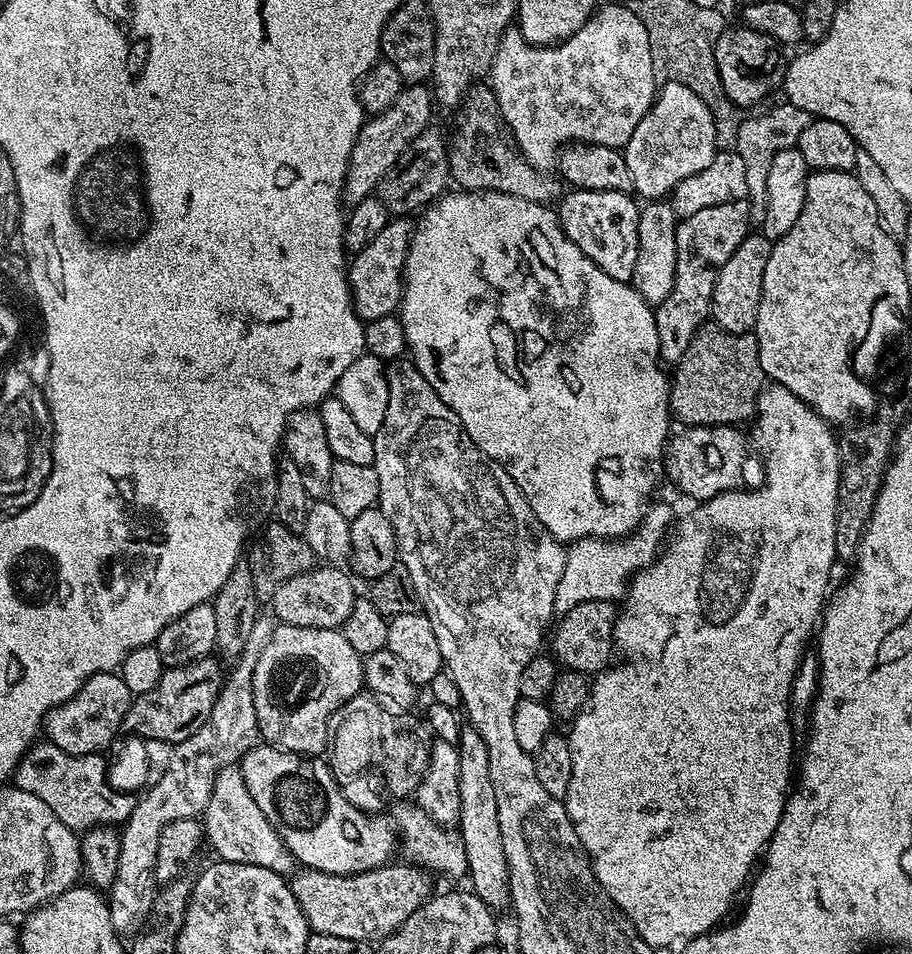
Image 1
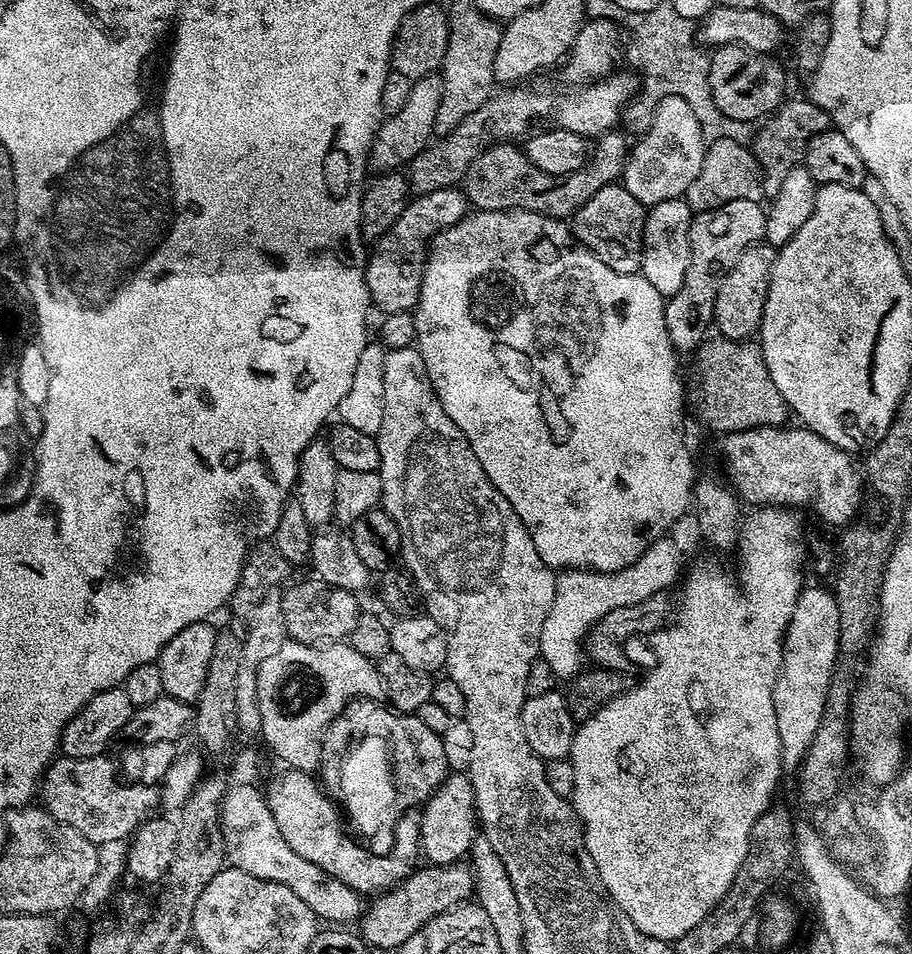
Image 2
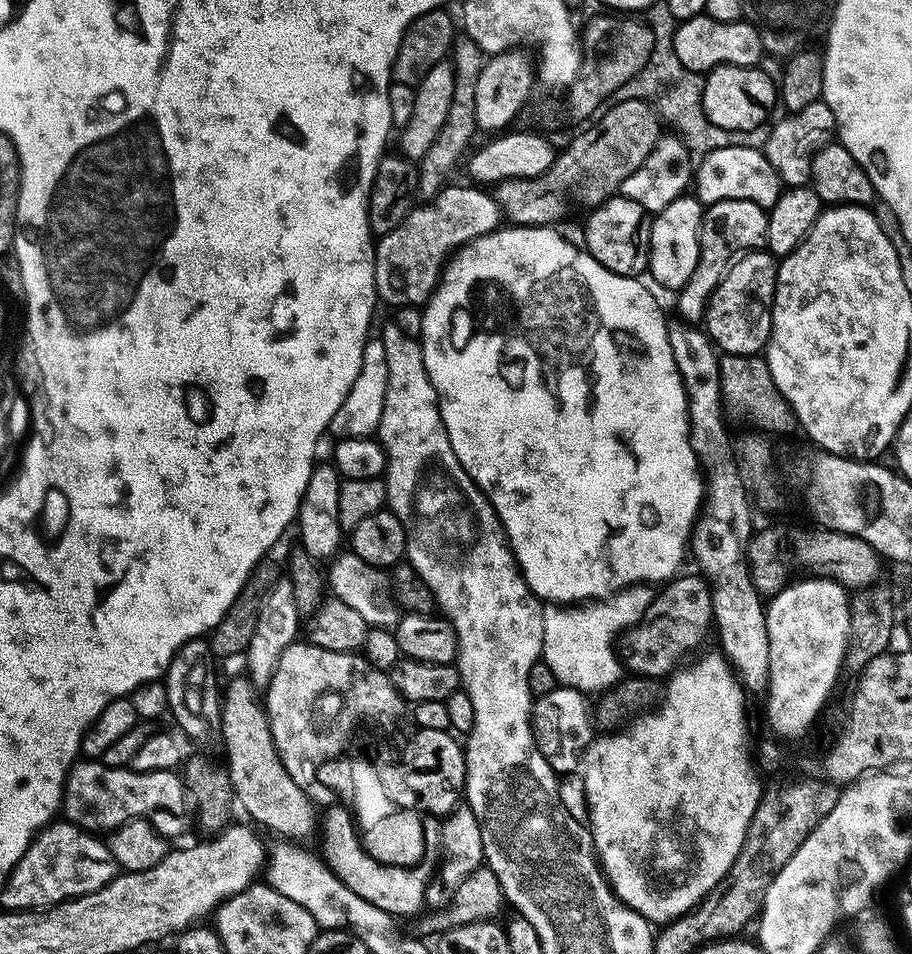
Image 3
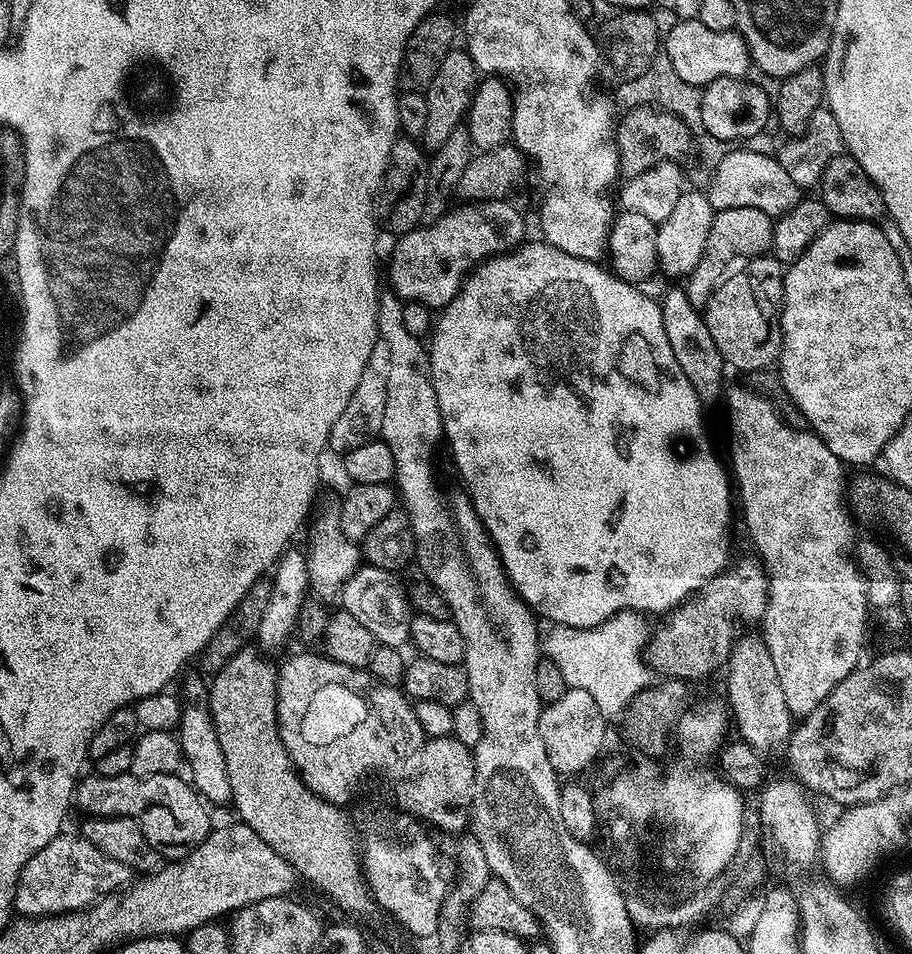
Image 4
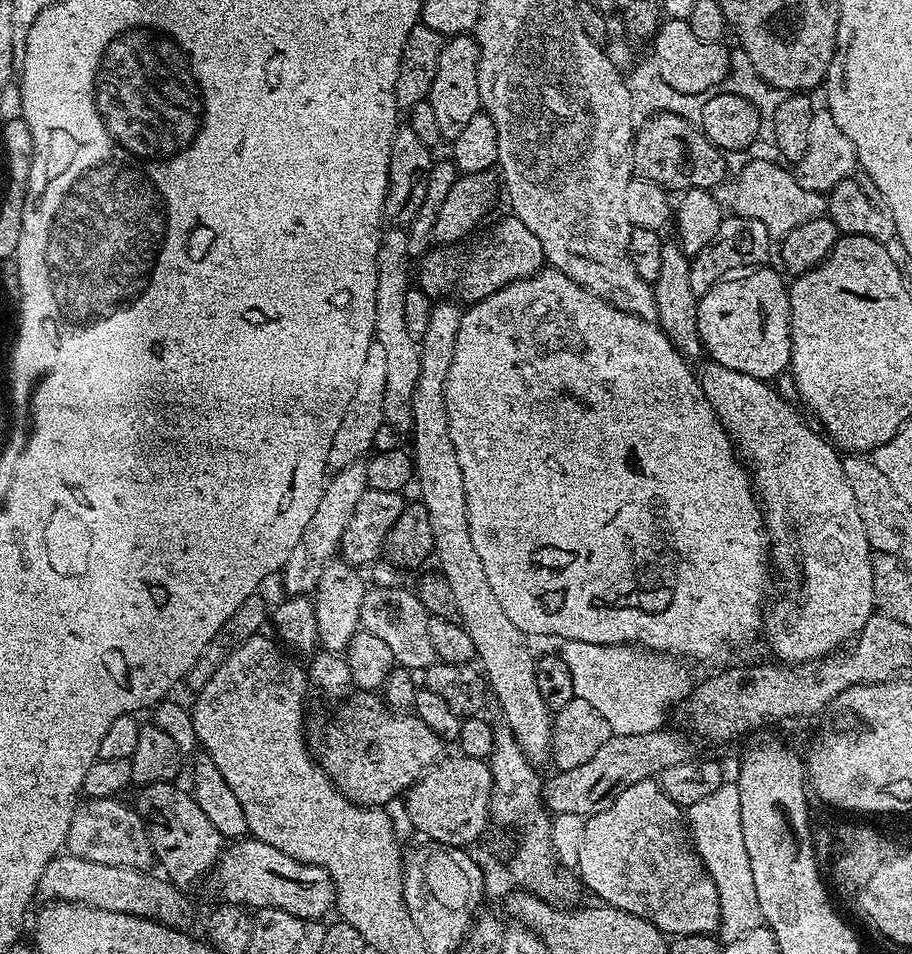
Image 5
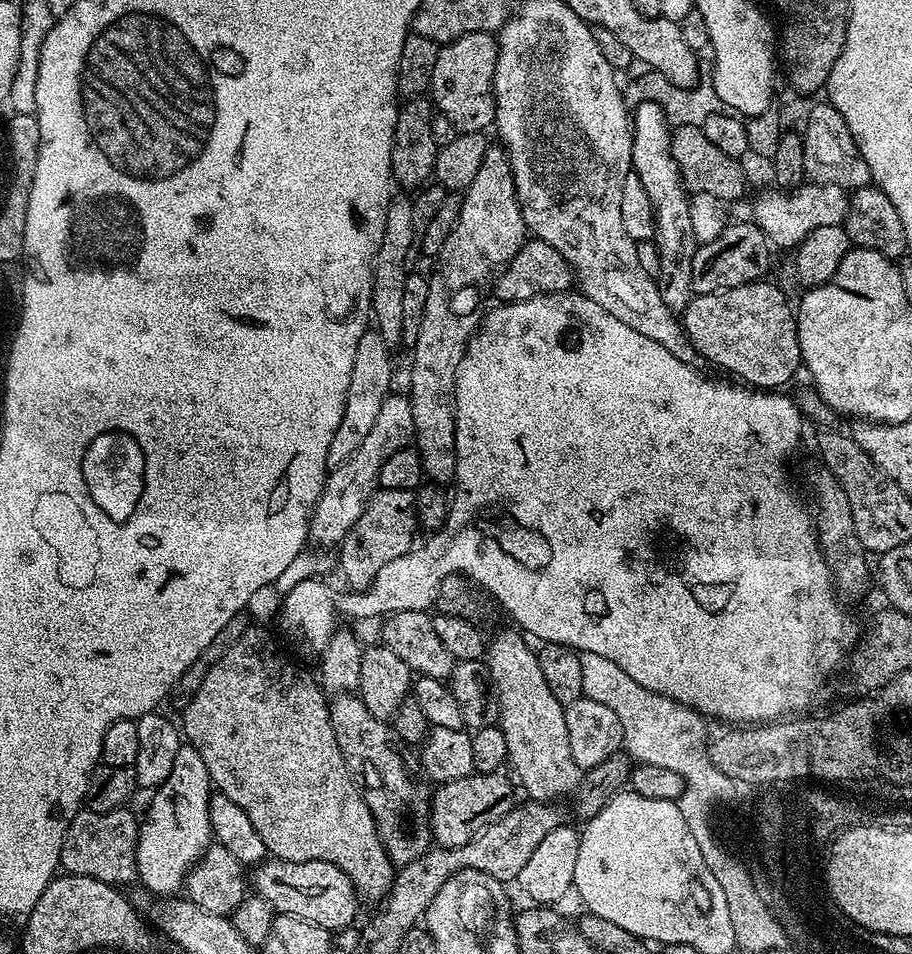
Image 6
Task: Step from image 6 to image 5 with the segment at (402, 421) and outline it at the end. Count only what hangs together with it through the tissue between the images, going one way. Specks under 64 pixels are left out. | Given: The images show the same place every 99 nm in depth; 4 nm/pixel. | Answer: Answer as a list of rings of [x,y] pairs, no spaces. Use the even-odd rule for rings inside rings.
[[[354,462],[348,468],[341,468],[336,476],[324,485],[324,493],[318,502],[318,510],[314,510],[314,518],[302,530],[302,538],[298,538],[298,546],[290,550],[290,558],[286,558],[282,569],[284,576],[284,588],[289,597],[307,597],[315,593],[318,578],[322,576],[322,570],[328,561],[333,559],[340,547],[342,530],[346,528],[346,522],[350,522],[350,514],[354,514],[354,505],[364,493],[366,476],[364,464]]]

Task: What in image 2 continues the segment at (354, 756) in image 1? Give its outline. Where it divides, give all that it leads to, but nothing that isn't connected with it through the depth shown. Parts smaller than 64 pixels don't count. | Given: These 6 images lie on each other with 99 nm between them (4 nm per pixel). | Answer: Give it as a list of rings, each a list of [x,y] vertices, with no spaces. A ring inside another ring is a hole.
[[[370,699],[351,700],[343,708],[342,714],[328,727],[323,740],[323,752],[320,759],[320,778],[329,792],[329,795],[343,808],[349,825],[364,838],[366,849],[373,856],[384,856],[393,848],[396,840],[396,824],[401,818],[402,808],[399,808],[401,793],[394,779],[391,769],[391,761],[387,753],[377,754],[378,745],[383,738],[385,741],[386,731],[392,725],[395,711],[384,705],[381,701]]]

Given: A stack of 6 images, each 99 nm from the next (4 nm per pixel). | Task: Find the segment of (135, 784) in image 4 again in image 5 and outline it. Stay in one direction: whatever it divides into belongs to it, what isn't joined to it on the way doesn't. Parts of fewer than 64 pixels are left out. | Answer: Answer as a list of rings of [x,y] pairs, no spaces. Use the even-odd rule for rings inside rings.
[[[168,781],[166,783],[150,783],[141,785],[134,799],[135,811],[143,816],[150,813],[167,822],[168,827],[153,827],[151,848],[153,857],[162,866],[165,877],[173,881],[180,891],[187,891],[188,887],[199,880],[202,873],[208,871],[220,859],[224,848],[224,837],[211,825],[210,818],[203,813],[202,808],[191,796],[191,793],[178,787],[178,784]]]

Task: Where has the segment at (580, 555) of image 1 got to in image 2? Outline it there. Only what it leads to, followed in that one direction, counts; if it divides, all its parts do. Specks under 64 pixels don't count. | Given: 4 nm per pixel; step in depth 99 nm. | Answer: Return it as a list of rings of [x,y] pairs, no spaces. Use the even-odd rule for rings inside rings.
[[[668,534],[659,536],[645,550],[642,558],[617,572],[570,568],[557,575],[554,602],[550,606],[550,614],[546,614],[546,622],[542,622],[539,655],[539,659],[545,660],[550,670],[554,670],[557,681],[567,682],[579,675],[585,667],[588,631],[606,614],[610,614],[610,610],[618,610],[618,606],[634,606],[638,602],[646,602],[646,598],[654,594],[668,592],[671,584],[675,585],[681,579],[680,563],[684,556],[672,538]]]

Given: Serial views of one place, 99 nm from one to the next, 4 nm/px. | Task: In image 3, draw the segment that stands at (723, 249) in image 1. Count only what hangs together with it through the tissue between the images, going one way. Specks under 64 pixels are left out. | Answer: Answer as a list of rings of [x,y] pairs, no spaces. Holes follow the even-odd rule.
[[[723,200],[707,205],[700,223],[700,257],[698,266],[694,266],[694,274],[690,274],[690,282],[675,293],[676,308],[679,319],[685,324],[699,325],[704,319],[712,291],[720,285],[727,274],[728,267],[734,260],[739,260],[745,252],[763,249],[768,243],[766,226],[768,212],[754,202],[741,200]]]

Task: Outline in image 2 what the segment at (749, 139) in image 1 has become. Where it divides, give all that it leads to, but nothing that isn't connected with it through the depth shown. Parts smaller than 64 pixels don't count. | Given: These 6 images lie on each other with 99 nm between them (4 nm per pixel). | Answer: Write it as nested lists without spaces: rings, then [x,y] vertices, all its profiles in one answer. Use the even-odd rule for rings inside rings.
[[[785,99],[780,107],[757,127],[761,127],[757,132],[755,129],[751,137],[750,147],[760,163],[765,193],[776,193],[782,178],[786,178],[786,174],[790,174],[790,170],[803,161],[804,151],[812,135],[815,132],[825,132],[830,127],[828,115],[818,105],[813,104],[811,99],[803,99]]]

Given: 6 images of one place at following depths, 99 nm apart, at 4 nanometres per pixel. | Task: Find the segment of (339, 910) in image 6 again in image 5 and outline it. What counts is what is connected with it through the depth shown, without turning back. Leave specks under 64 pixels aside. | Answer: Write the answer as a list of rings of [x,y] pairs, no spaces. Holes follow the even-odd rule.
[[[255,838],[231,841],[215,863],[215,872],[219,899],[230,904],[247,906],[252,910],[277,908],[303,920],[320,920],[334,908],[336,887],[324,870],[290,858],[282,854],[282,850],[274,850],[274,846]]]

